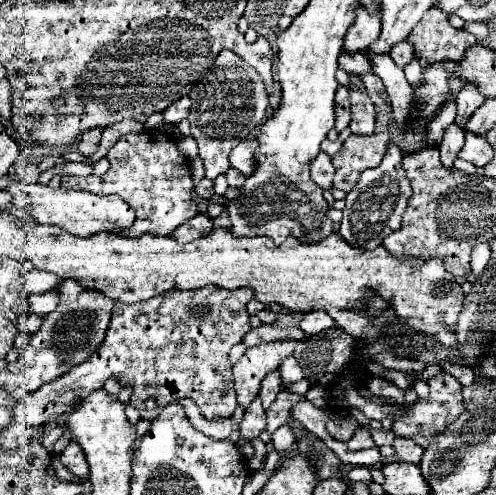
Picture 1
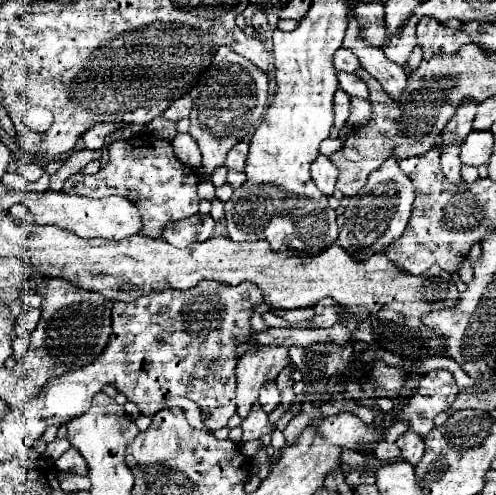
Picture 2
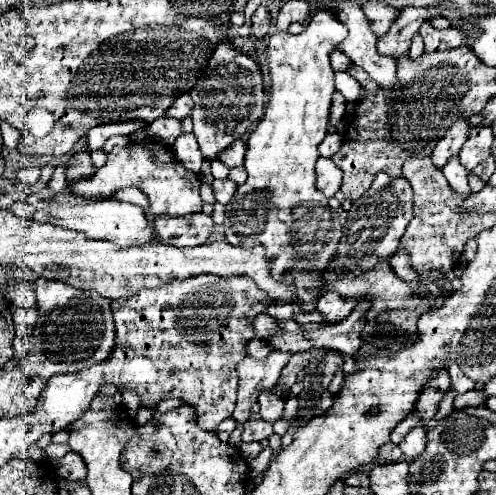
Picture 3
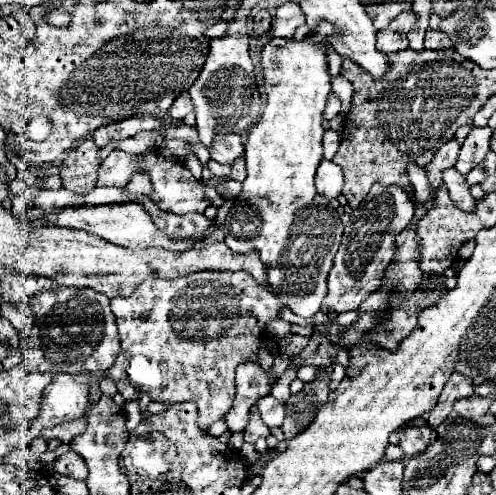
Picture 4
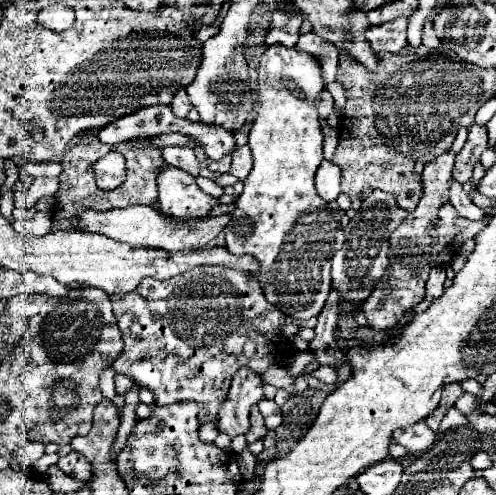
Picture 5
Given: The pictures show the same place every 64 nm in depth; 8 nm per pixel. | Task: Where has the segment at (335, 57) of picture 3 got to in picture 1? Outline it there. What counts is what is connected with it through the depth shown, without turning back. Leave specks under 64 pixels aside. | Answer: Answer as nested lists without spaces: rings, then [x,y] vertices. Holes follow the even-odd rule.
[[[346,50],[340,52],[340,64],[338,64],[342,70],[346,70],[348,74],[366,74],[366,72],[372,72],[372,64],[370,64],[370,54],[364,54],[364,52],[354,52],[354,54],[348,54]]]

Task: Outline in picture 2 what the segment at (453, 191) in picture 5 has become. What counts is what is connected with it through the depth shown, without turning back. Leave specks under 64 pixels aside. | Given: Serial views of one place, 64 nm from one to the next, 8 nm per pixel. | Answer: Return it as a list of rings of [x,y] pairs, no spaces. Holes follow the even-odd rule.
[[[450,144],[446,148],[442,148],[442,158],[440,158],[440,164],[442,164],[442,172],[444,176],[454,182],[454,184],[460,184],[462,182],[462,174],[460,174],[460,146],[458,144]]]

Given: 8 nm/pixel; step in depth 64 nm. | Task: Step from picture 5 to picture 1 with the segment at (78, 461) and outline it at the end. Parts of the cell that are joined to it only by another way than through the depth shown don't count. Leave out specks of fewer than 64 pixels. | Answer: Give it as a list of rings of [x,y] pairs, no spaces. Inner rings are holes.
[[[70,442],[70,446],[60,454],[60,462],[76,476],[88,476],[88,464],[86,464],[84,452],[76,442]]]

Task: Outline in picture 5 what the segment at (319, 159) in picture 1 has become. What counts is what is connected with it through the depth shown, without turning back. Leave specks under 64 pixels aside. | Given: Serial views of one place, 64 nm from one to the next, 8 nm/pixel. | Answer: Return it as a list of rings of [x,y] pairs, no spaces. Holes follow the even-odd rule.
[[[322,160],[316,172],[316,192],[324,202],[332,202],[338,198],[340,190],[340,168],[328,160]]]

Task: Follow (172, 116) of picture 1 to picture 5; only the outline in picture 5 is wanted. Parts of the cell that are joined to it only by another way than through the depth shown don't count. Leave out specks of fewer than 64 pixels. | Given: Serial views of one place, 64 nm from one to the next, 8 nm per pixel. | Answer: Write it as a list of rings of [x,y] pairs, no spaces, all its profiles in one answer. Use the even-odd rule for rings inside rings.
[[[178,90],[178,92],[174,94],[174,98],[172,98],[172,104],[170,104],[170,108],[174,110],[174,114],[176,114],[178,118],[186,118],[188,110],[192,108],[192,104],[190,104],[190,98],[188,98],[186,90]]]

